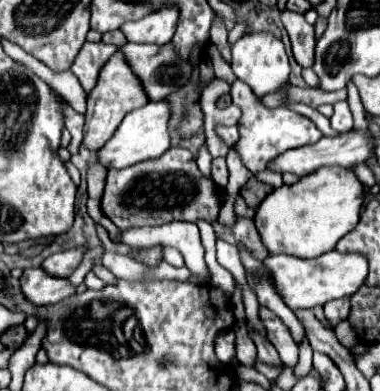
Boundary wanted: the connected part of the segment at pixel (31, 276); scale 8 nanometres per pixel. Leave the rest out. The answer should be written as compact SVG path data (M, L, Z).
M25 269L21 275L21 289L35 305L59 303L75 293L75 285L71 285L69 279L51 277L43 269Z

